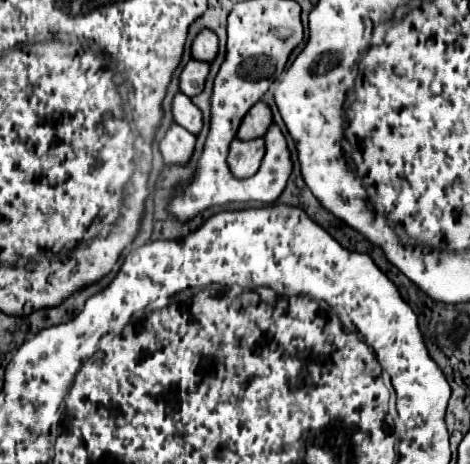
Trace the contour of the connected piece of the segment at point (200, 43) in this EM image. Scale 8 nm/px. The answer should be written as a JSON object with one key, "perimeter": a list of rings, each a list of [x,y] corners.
{"perimeter":[[[203,30],[195,38],[193,48],[191,48],[191,54],[195,60],[209,62],[209,64],[217,58],[217,52],[219,52],[219,40],[217,40],[217,34],[211,30]]]}

